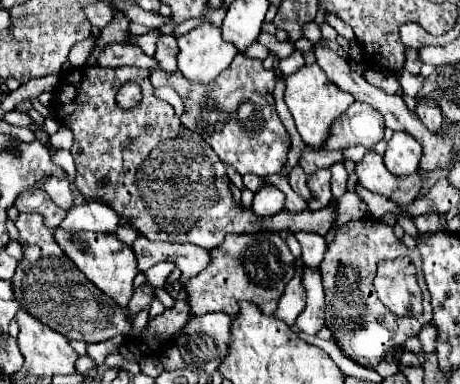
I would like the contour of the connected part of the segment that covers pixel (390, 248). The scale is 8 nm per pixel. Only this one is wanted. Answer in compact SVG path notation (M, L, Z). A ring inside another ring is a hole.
M364 217L356 221L348 221L336 231L334 241L330 243L326 257L320 265L320 275L326 291L326 327L334 333L334 337L340 341L342 351L346 357L350 357L356 363L368 363L376 365L384 359L384 355L396 347L402 347L406 339L416 337L424 325L432 319L432 307L430 307L430 293L426 289L422 271L420 271L420 255L418 251L410 251L396 235L392 233L392 227L384 225L382 221L374 217ZM412 255L412 259L418 265L418 285L424 295L424 313L422 317L396 317L392 311L388 311L380 299L376 297L374 289L374 275L376 265L382 259Z

